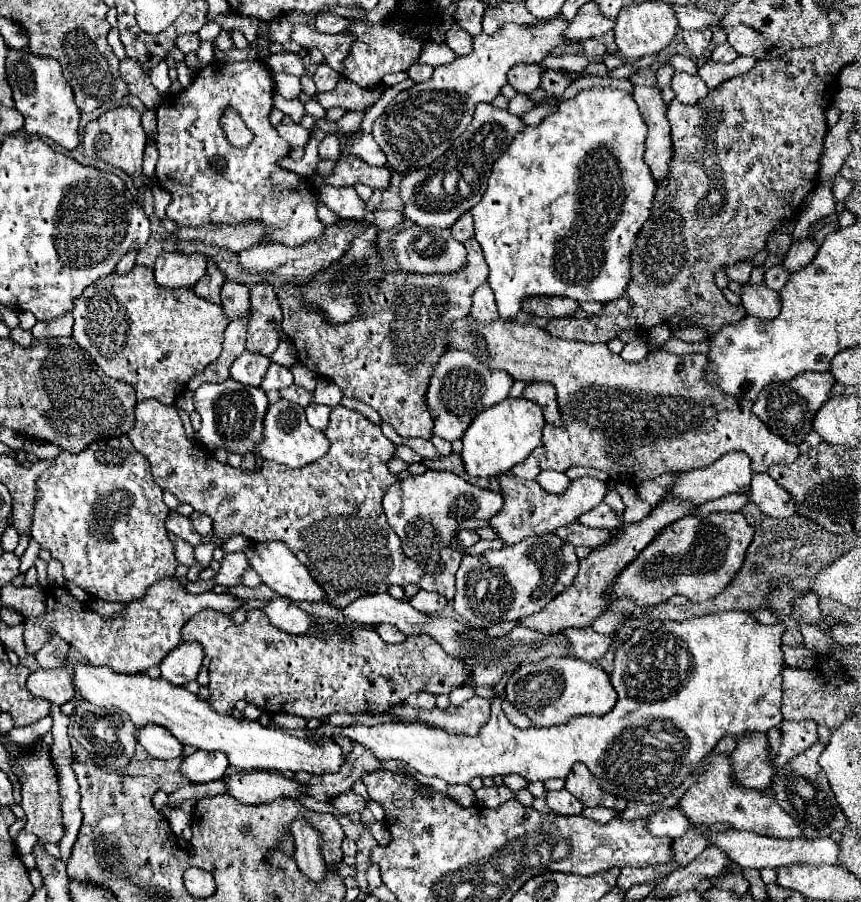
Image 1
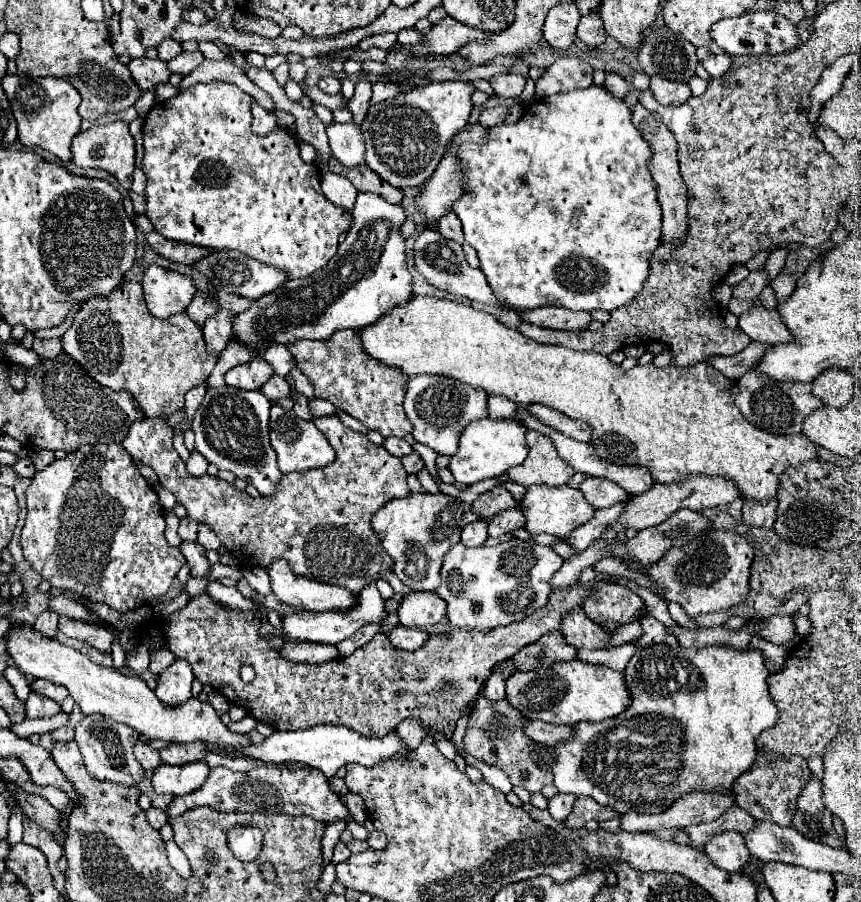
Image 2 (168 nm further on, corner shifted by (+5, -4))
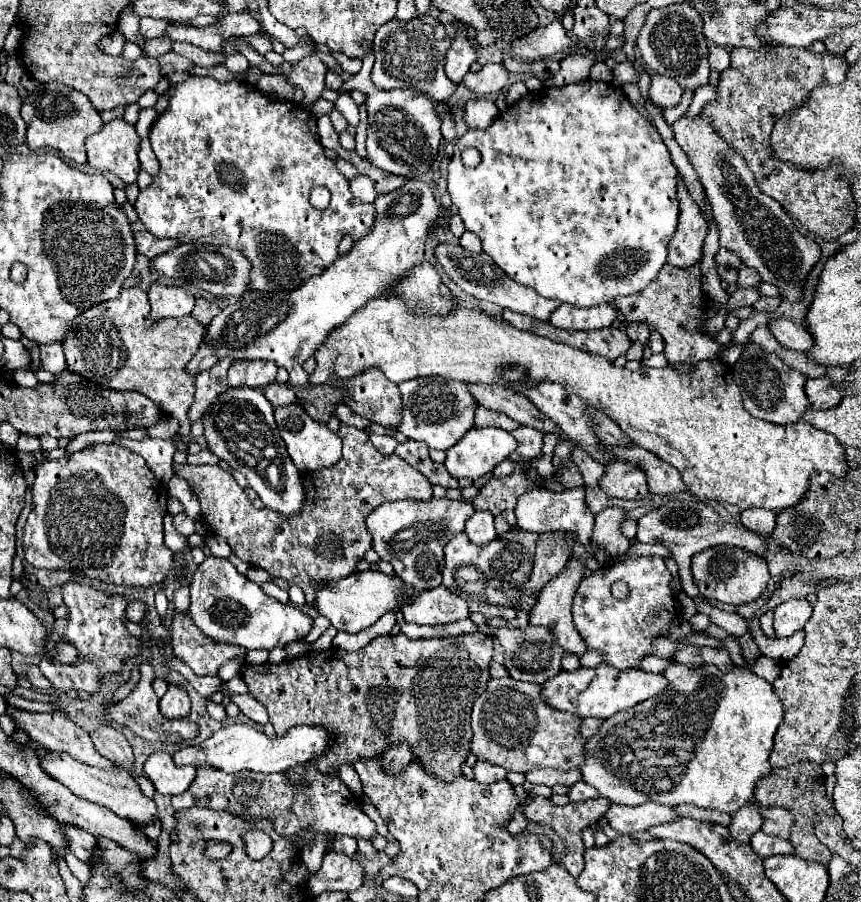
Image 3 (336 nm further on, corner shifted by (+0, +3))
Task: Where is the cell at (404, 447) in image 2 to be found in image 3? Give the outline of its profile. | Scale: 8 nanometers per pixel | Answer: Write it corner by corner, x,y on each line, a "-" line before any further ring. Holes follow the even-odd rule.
371,433
371,435
369,435
369,441
375,445
375,449
377,449
379,453
385,453
385,455
391,455
391,453
395,451
395,447
397,447
397,441
395,441
393,437
385,437
385,435
375,435
375,433

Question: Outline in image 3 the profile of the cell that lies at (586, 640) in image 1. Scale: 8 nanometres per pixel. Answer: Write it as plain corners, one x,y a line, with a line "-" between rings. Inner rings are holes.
531,625
527,629
501,627
501,629
493,629
493,633
505,649
505,667
513,679
543,683
561,671
561,657
565,653
561,653
561,649
553,645
553,637
549,637
547,629
539,629

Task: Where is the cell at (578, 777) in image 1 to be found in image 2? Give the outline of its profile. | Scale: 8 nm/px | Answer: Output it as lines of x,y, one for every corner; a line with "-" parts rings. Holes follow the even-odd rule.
578,796
566,824
570,828
582,828
588,820
602,822
602,820
610,820
610,818
616,818
616,816
618,816
618,812
614,808
602,806
602,804
598,804
596,800
592,800
588,796

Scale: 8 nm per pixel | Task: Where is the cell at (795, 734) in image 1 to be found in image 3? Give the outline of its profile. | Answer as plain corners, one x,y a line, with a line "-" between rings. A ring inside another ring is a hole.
801,763
801,765
791,765
789,769
775,769
773,777
765,777
761,785
757,785
755,801
761,805
771,805
771,807
783,807
789,809
795,815
795,825
791,829
791,845
793,845
793,855
805,861
819,861
827,865
827,861
833,857
833,853
815,837
815,825
819,821
819,815
837,815
833,801
825,793
825,775
821,771
821,765
817,763

